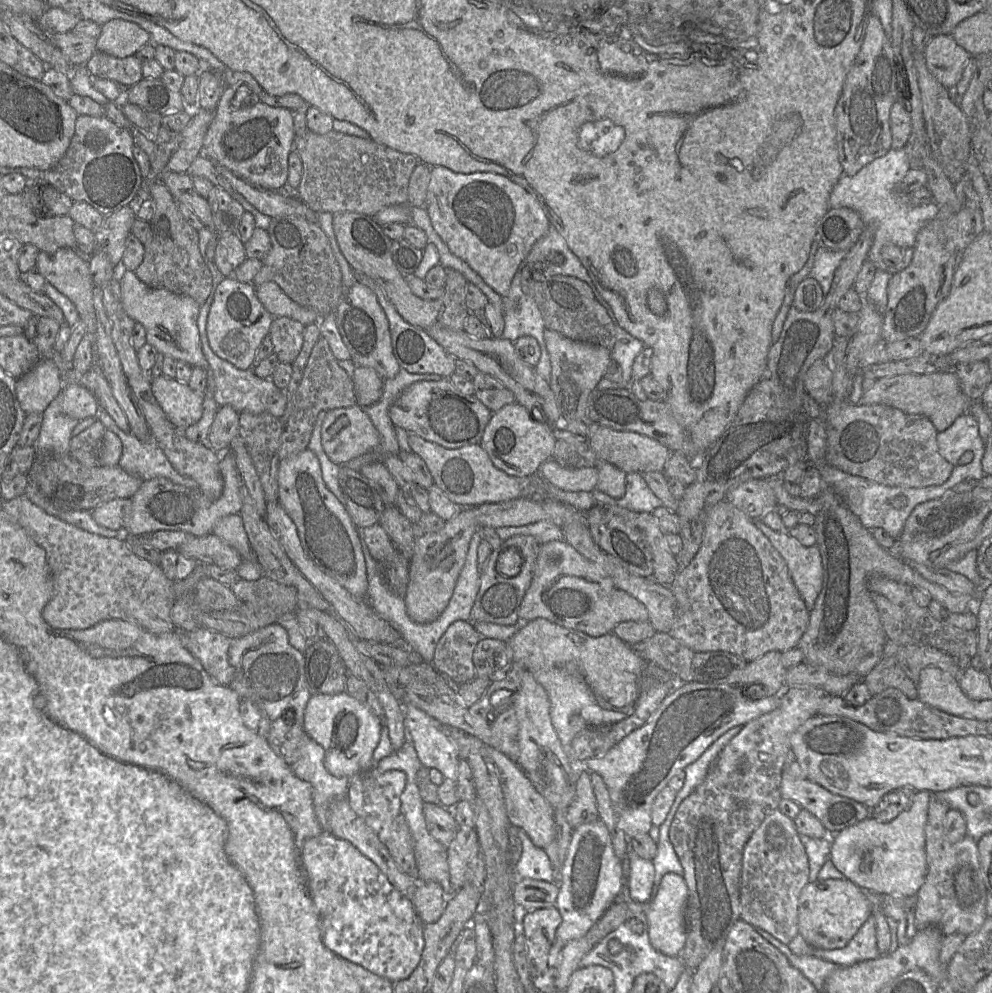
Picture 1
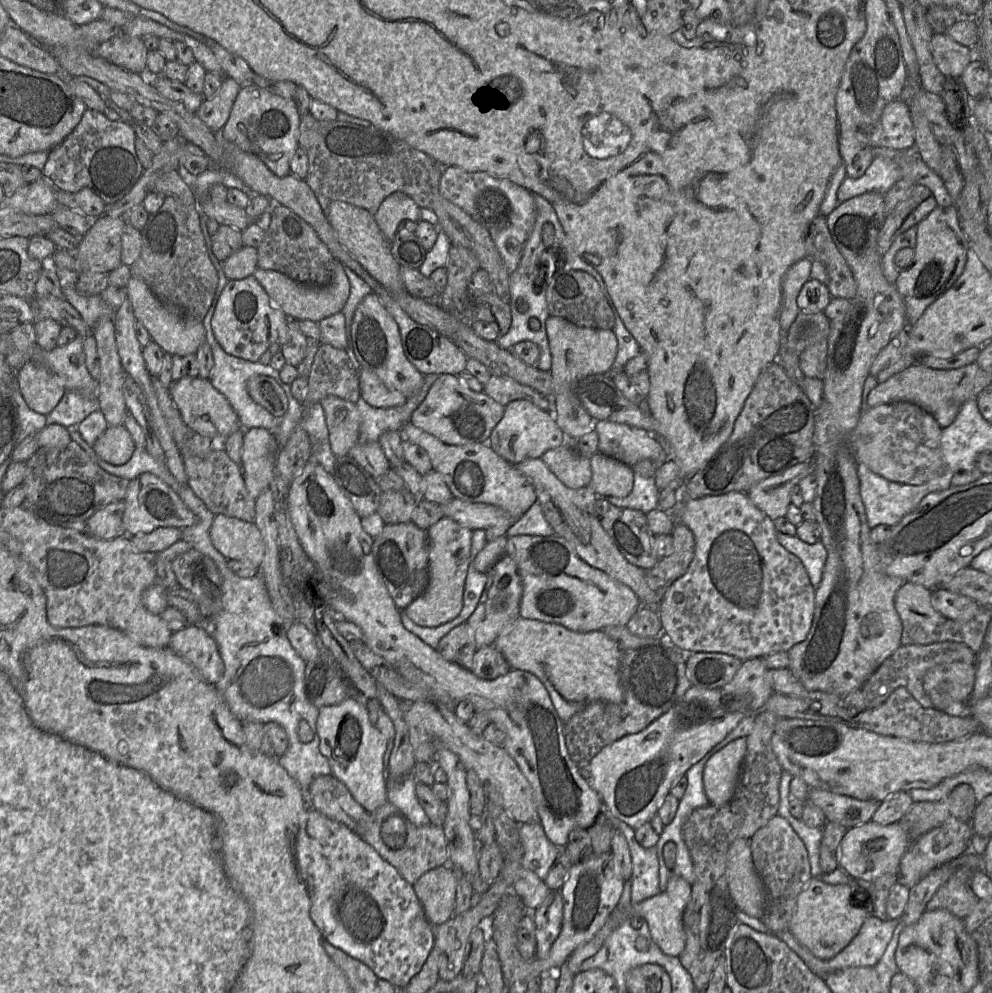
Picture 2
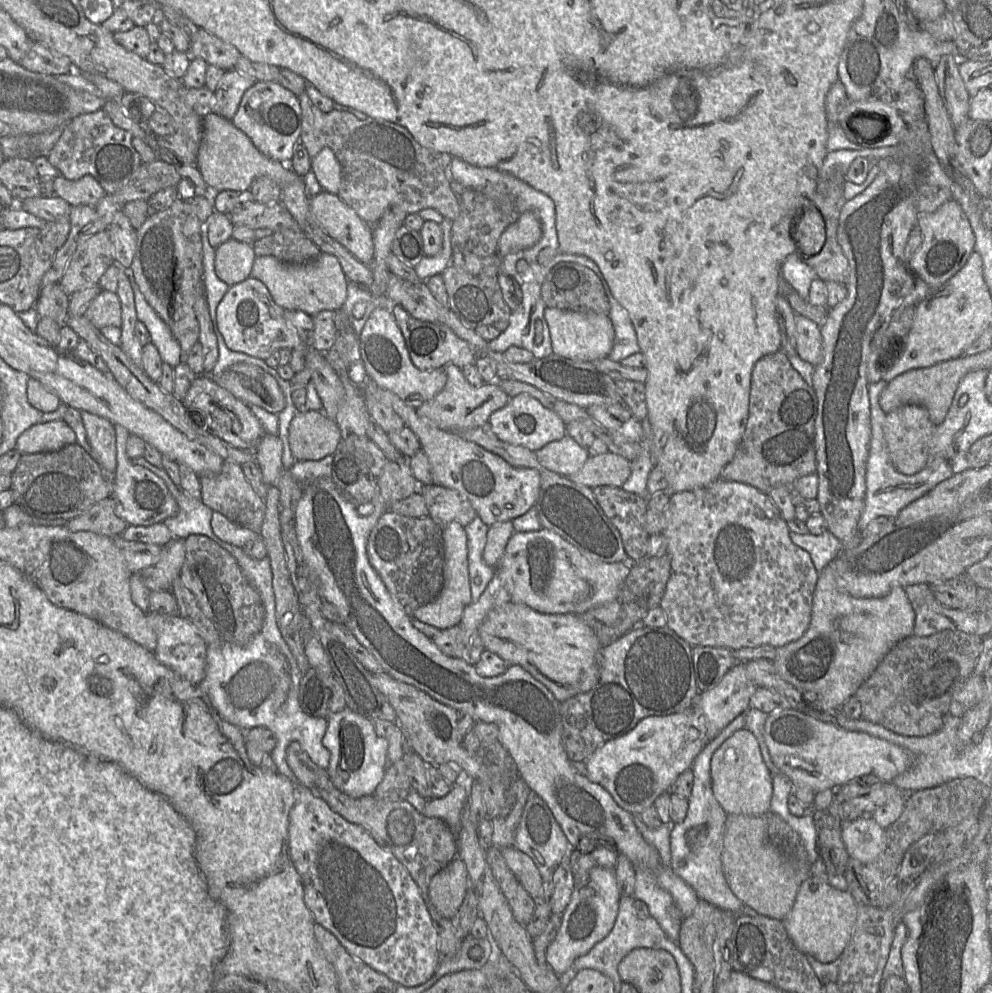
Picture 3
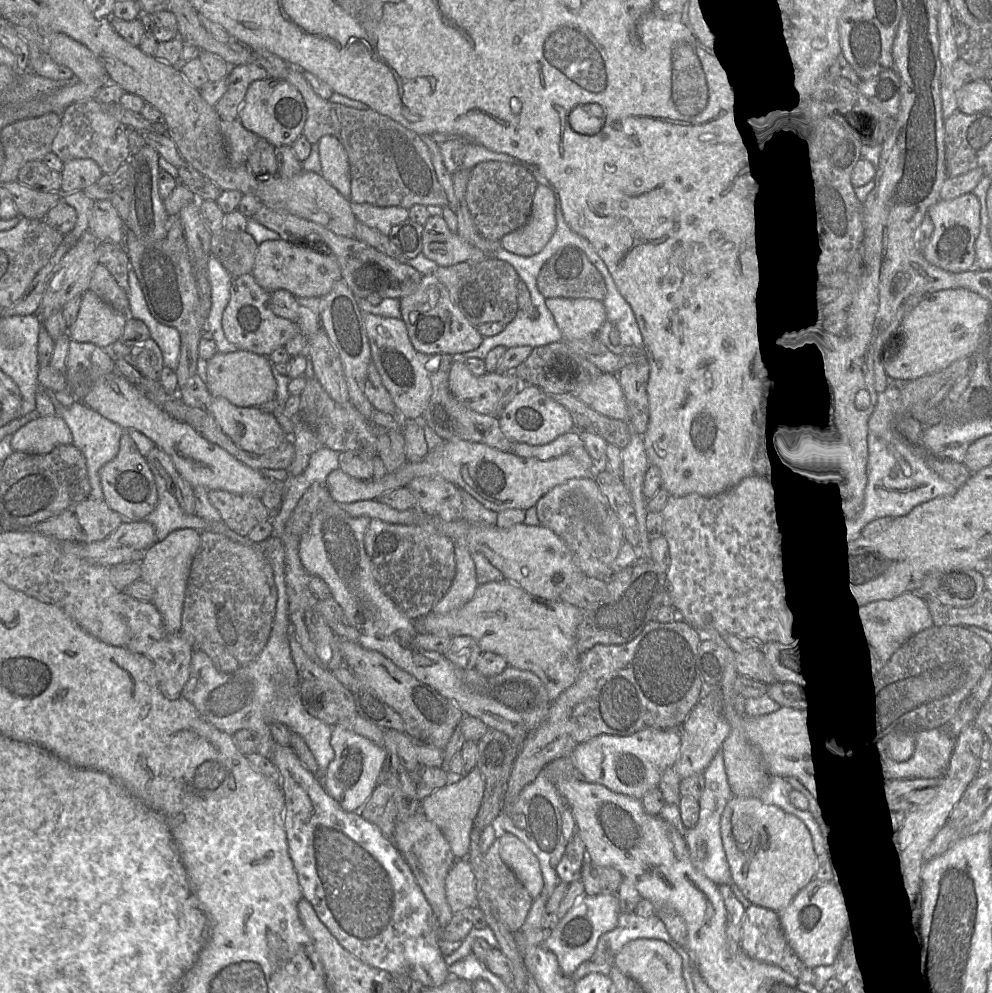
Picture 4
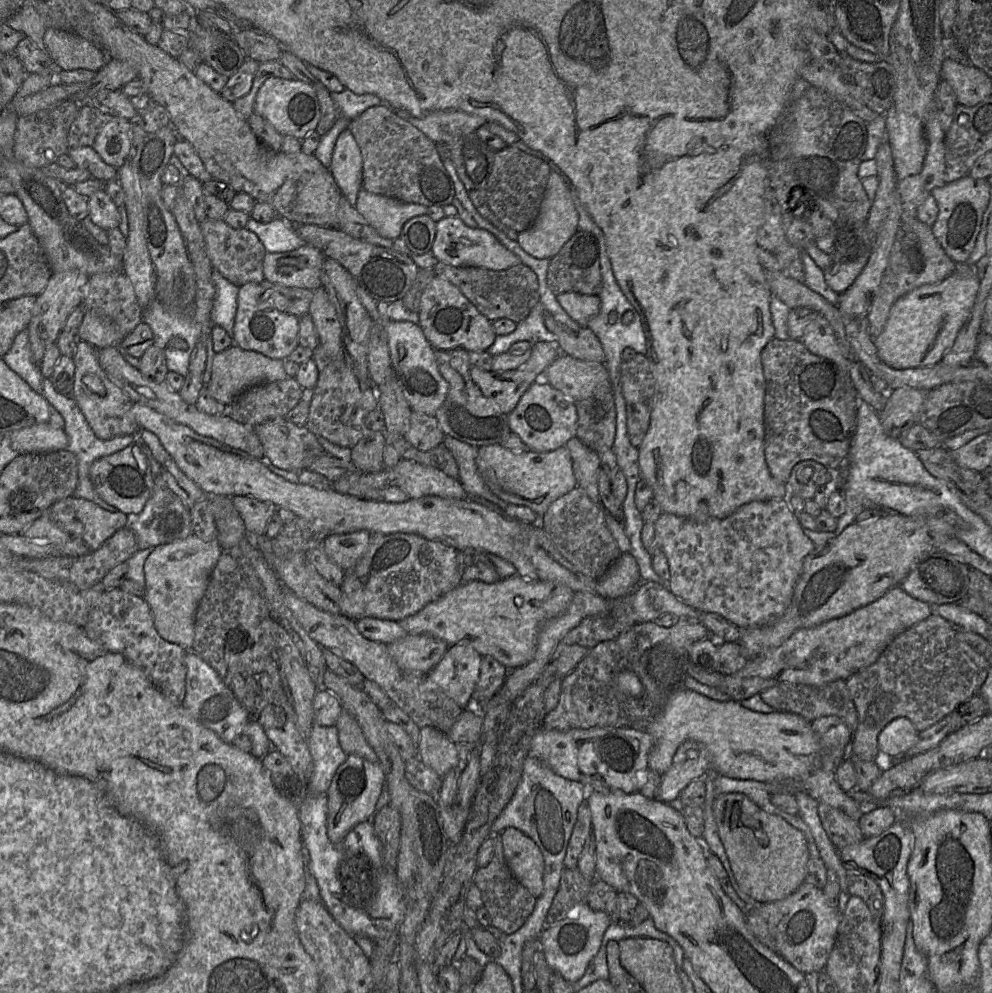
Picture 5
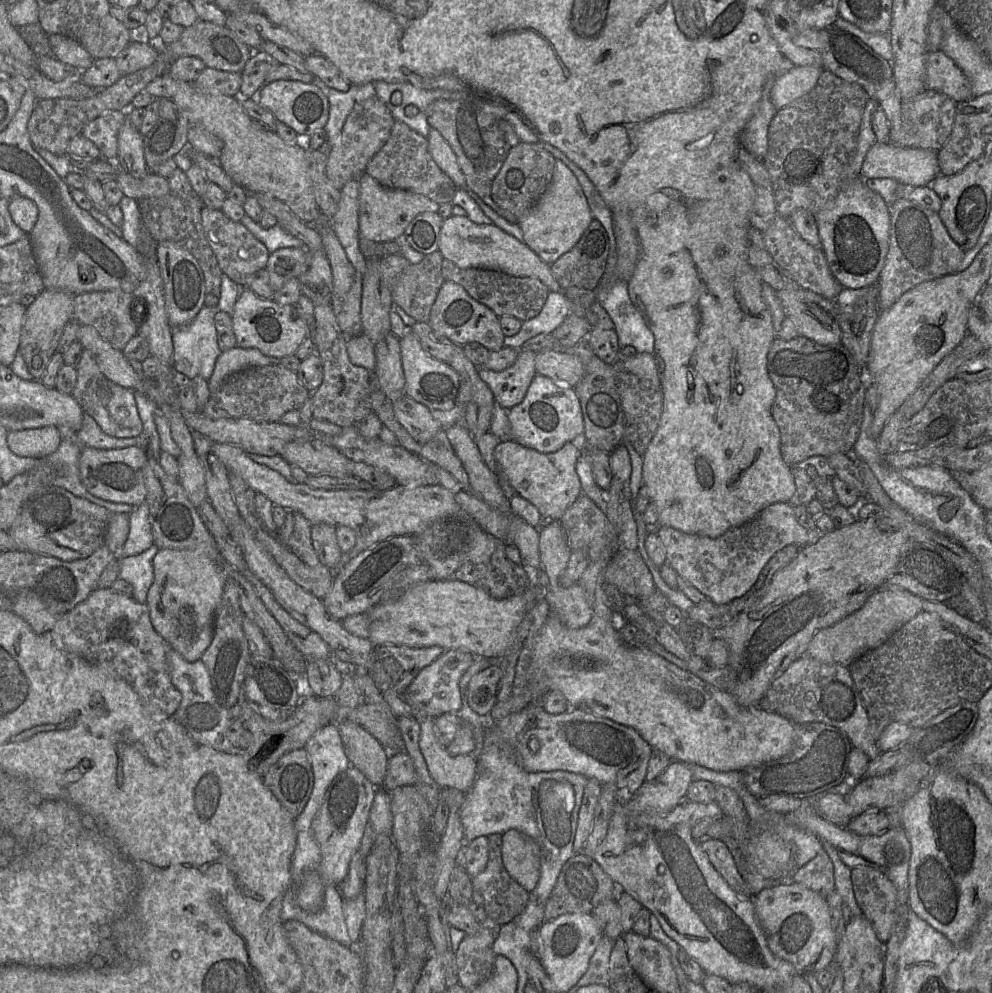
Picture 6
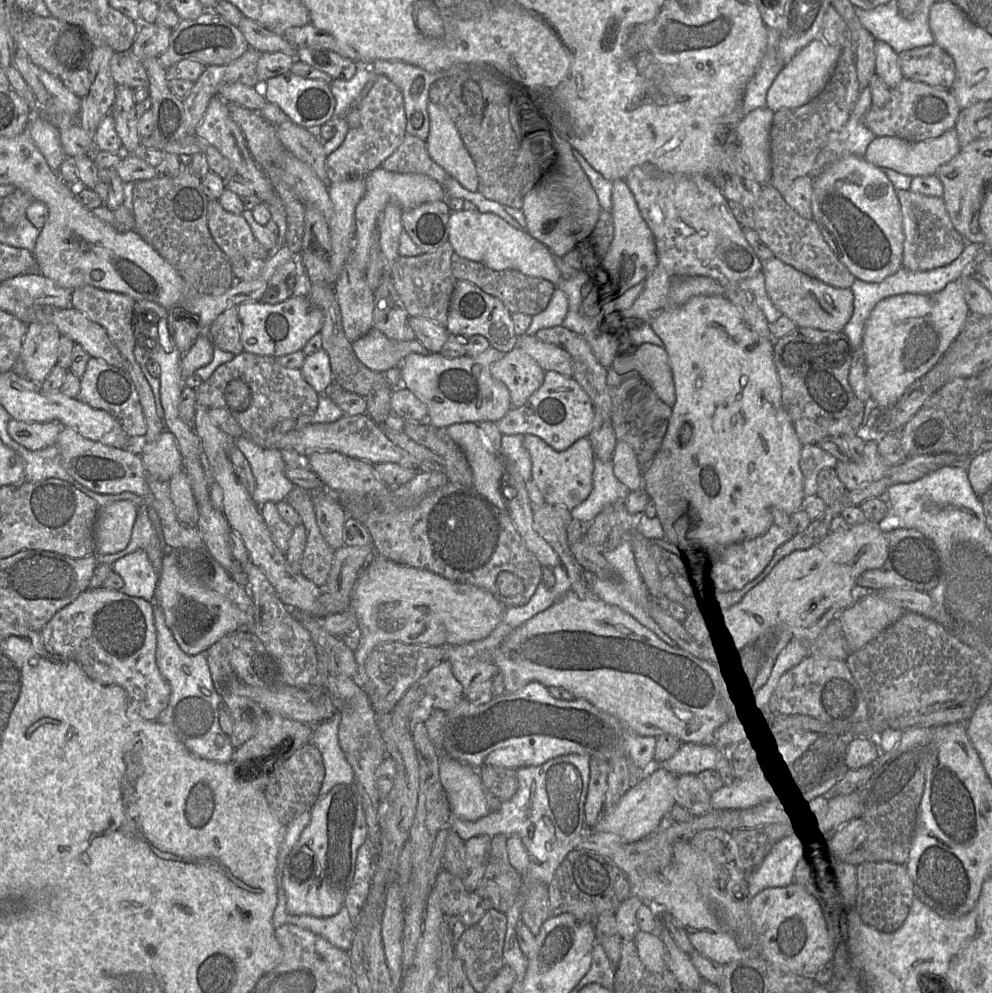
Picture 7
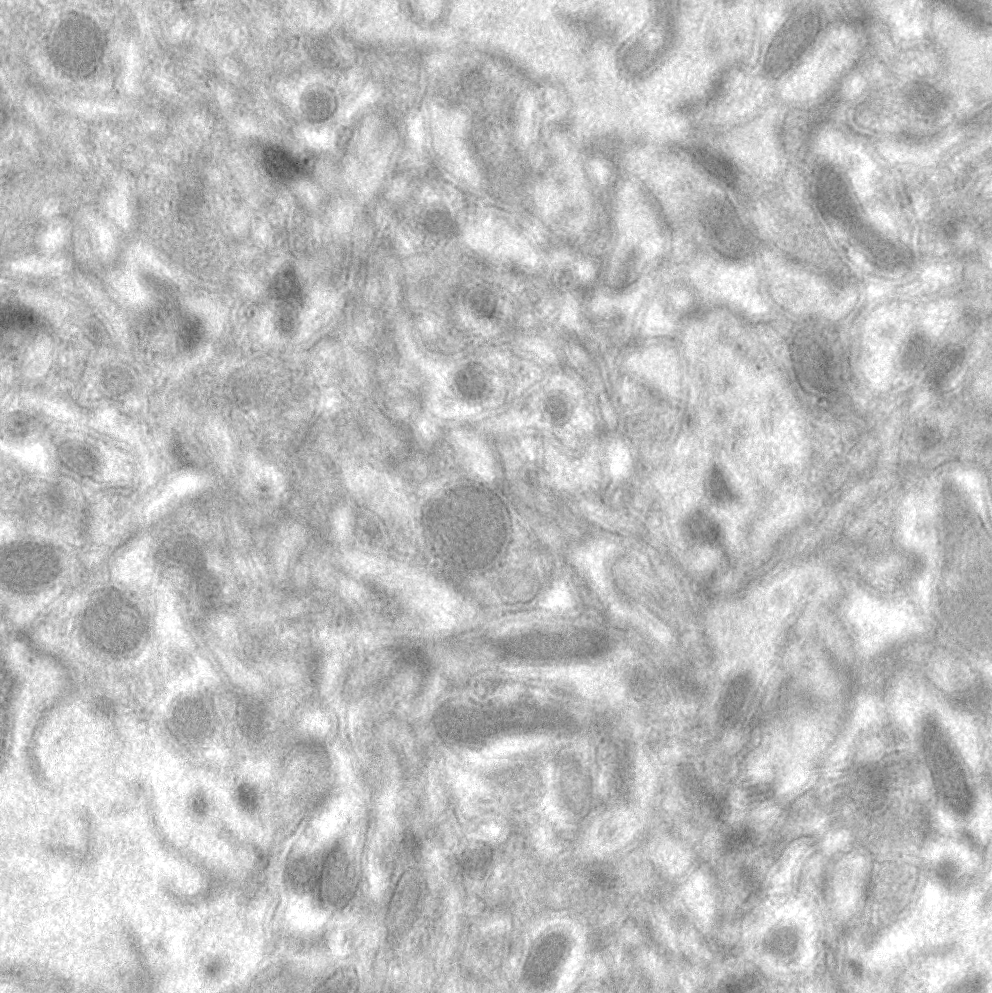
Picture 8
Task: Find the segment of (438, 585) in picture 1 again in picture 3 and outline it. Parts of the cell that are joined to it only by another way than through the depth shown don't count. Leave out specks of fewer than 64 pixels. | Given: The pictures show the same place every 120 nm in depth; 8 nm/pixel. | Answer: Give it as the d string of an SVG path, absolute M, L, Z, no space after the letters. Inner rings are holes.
M450 523L443 527L442 537L444 543L444 583L442 590L435 600L416 609L411 617L440 630L458 625L466 607L471 603L468 536L465 527L458 523Z

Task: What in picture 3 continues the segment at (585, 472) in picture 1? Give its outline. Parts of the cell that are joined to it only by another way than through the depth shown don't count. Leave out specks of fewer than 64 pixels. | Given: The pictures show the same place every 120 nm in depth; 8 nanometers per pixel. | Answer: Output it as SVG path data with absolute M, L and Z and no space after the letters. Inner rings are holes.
M567 434L535 451L535 454L543 467L564 477L576 474L590 457L588 450Z

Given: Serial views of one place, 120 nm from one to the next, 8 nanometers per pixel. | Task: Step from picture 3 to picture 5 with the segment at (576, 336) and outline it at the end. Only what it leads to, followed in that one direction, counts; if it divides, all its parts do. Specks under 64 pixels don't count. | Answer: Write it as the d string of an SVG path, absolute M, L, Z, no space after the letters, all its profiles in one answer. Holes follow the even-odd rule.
M574 292L557 295L557 301L566 313L581 327L588 326L590 320L599 313L601 305L598 296Z

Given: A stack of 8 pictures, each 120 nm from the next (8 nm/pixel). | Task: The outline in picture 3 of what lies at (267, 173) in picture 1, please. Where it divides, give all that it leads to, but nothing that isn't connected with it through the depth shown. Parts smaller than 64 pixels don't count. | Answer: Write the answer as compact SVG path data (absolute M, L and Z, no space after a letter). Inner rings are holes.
M257 81L248 88L232 123L243 131L265 156L283 164L290 162L301 133L301 108L295 94L275 81Z

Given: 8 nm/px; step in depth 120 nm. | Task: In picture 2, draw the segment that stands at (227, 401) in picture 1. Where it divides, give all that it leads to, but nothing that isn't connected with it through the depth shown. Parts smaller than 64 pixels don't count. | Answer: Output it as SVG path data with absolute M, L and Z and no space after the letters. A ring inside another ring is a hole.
M215 267L218 274L218 284L216 287L216 291L211 303L211 306L203 319L203 326L205 329L205 341L210 345L213 359L214 359L214 366L211 370L209 375L209 381L211 384L221 392L229 401L232 408L236 412L241 427L244 430L252 429L252 428L264 428L269 431L273 431L276 429L278 425L279 419L271 415L265 408L254 402L248 394L247 391L247 381L254 375L265 375L273 378L278 384L283 382L279 377L279 371L274 370L270 365L263 365L259 361L258 362L250 362L232 355L227 354L221 346L216 341L212 328L211 328L211 320L216 308L216 304L218 299L224 289L225 285L227 284L228 280L225 277L224 271L222 267Z

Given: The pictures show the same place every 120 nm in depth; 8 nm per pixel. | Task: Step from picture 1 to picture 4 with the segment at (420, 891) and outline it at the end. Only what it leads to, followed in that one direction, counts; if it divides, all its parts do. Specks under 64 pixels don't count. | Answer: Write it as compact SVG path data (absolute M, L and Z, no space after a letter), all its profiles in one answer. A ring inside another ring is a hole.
M457 859L445 879L446 899L453 913L476 906L476 877L467 859Z

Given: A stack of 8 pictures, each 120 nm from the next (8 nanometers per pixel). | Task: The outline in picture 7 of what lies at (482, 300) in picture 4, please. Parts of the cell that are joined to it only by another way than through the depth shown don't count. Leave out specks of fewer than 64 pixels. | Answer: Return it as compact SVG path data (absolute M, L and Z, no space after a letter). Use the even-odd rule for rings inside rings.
M455 253L451 258L451 271L455 279L467 280L485 293L498 298L511 314L535 316L546 309L556 286L543 278L527 276L517 270L495 271L484 264L462 258Z

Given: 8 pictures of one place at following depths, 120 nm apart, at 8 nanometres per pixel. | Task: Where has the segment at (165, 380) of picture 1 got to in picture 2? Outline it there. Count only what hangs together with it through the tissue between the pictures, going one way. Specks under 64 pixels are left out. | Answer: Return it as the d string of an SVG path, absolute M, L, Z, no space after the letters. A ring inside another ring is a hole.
M186 376L174 382L168 391L183 422L192 432L221 441L242 428L227 398L211 384L209 379Z

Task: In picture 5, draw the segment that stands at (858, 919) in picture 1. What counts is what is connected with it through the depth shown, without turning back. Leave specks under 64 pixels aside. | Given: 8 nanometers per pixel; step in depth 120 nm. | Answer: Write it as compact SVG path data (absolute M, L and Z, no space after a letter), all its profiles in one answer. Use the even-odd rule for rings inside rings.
M804 882L788 897L759 905L759 911L768 924L774 950L803 974L824 971L836 943L842 914L829 904L823 890Z

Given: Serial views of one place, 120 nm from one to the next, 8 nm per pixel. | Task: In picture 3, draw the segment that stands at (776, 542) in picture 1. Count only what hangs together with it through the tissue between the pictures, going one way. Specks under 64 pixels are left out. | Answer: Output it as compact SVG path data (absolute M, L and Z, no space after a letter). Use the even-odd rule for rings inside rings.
M828 530L820 535L790 533L790 537L795 545L810 554L818 573L843 551L842 543Z

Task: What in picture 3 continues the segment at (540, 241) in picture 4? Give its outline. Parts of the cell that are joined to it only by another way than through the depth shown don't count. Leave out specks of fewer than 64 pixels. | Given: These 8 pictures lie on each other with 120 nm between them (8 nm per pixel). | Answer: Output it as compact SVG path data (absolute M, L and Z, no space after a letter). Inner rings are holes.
M523 212L501 235L498 252L502 257L533 247L542 236L540 220L534 212Z

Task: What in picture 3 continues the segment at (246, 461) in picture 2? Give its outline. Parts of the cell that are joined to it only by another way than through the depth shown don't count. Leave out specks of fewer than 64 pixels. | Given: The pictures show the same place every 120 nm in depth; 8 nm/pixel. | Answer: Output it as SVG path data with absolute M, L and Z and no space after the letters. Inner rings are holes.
M264 434L255 449L256 462L260 467L264 482L275 485L282 470L282 442L277 435Z

